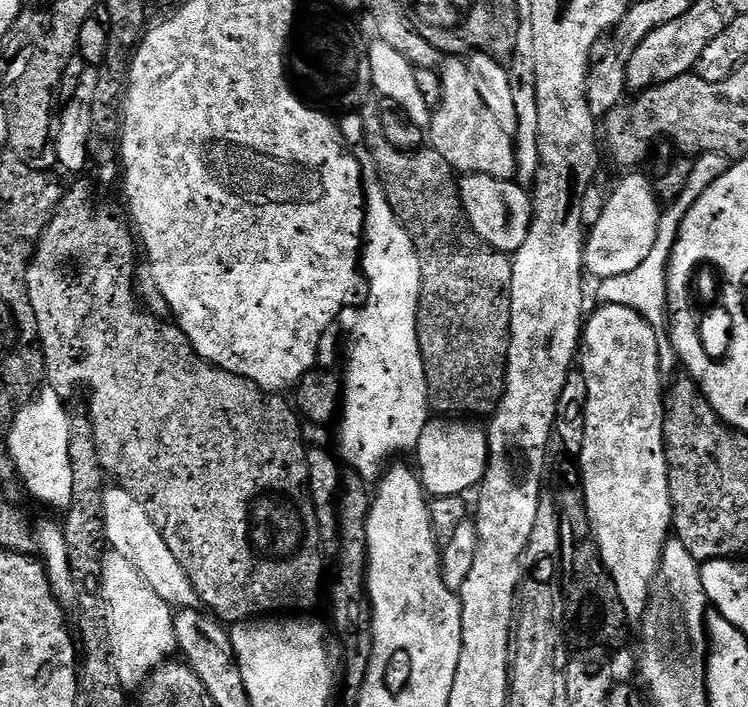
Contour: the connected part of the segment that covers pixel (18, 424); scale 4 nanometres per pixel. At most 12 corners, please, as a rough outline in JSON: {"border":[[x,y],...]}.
{"border":[[55,387],[15,413],[16,475],[46,507],[73,493],[71,423]]}

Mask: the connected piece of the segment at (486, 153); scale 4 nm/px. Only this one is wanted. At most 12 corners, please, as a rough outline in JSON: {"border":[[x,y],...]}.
{"border":[[460,58],[426,140],[460,174],[516,180],[513,137]]}

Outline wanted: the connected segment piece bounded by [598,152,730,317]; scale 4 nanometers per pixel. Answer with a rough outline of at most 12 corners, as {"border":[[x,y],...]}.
{"border":[[721,152],[693,173],[661,211],[642,266],[599,281],[603,303],[667,313],[668,263],[690,206],[729,167]]}

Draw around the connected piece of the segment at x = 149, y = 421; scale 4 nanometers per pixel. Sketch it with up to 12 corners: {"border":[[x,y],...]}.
{"border":[[88,184],[28,261],[49,385],[224,622],[326,588],[301,417],[138,296]]}

